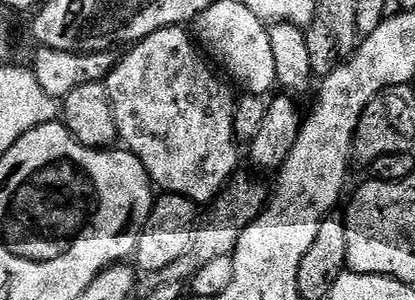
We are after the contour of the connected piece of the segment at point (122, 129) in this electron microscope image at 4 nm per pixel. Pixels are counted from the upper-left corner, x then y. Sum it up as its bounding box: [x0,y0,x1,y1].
[106,26,238,206]

